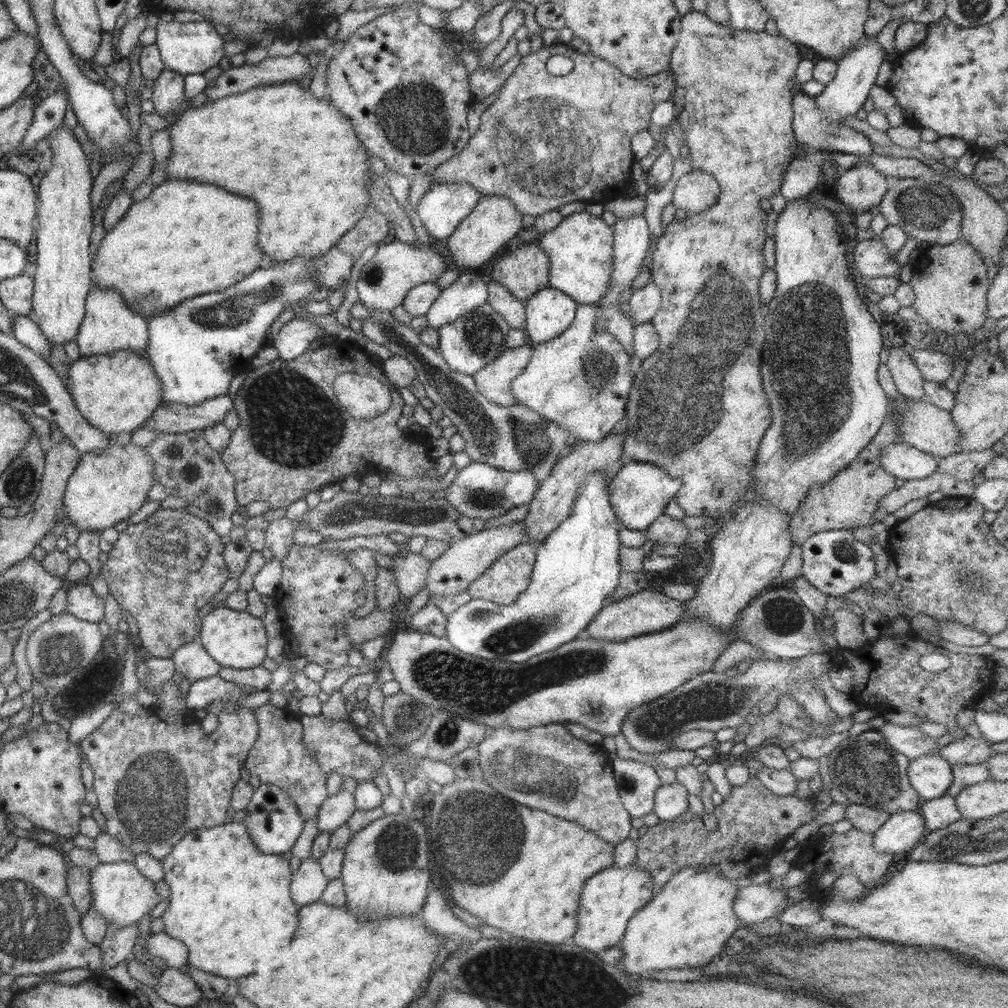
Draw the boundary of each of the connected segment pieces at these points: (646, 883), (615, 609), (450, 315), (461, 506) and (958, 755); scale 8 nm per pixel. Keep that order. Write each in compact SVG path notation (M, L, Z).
M608 867L591 876L584 885L578 907L578 926L572 942L597 954L618 945L625 937L628 921L655 895L651 874L640 867Z
M652 588L637 592L614 603L608 603L587 626L590 639L620 642L640 635L661 631L675 625L686 613L686 601L678 601Z
M463 270L455 283L440 291L429 311L428 326L440 329L452 324L460 316L487 303L489 290L486 282L472 270Z
M472 461L466 468L458 470L455 481L445 488L445 499L464 516L493 520L506 515L511 508L532 500L537 488L537 480L530 470L509 472Z
M964 735L955 738L947 746L942 747L938 754L950 764L978 764L995 755L992 743L984 737L974 738Z

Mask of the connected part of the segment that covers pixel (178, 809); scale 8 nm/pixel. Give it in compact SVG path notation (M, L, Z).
M172 679L163 682L155 689L156 702L144 706L141 714L130 715L116 707L94 732L79 742L93 770L93 790L99 809L106 817L106 833L135 854L149 852L161 861L184 835L196 828L214 828L227 821L234 785L240 779L240 769L245 766L259 730L249 708L236 708L235 714L231 714L230 708L222 709L219 711L222 744L217 744L203 731L201 720L190 710L187 699L181 697L178 685Z

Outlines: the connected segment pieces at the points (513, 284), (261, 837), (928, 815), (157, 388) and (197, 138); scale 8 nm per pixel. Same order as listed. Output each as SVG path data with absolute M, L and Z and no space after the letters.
M525 242L495 264L492 276L525 302L540 289L550 287L550 265L549 256L540 245Z
M261 782L260 786L255 788L246 810L248 812L246 812L243 821L244 826L246 826L253 842L264 854L282 854L287 850L291 850L305 826L306 820L300 814L298 805L290 800L286 791L275 784Z
M948 794L924 802L922 808L918 808L918 811L922 813L928 831L948 827L949 824L963 818L961 812L958 811L955 798Z
M120 351L82 357L72 363L68 377L68 390L78 412L107 435L138 430L163 402L162 382L154 374L146 353Z
M284 81L281 83L272 83L270 85L260 85L246 92L238 94L230 94L221 98L206 102L201 107L195 109L189 107L186 110L179 110L177 118L166 128L171 138L171 146L173 151L167 164L167 175L169 178L178 178L178 180L200 180L200 182L208 182L208 184L218 184L234 194L242 194L248 196L252 200L256 200L256 204L260 206L260 232L258 232L258 244L260 248L270 254L276 261L287 261L302 255L303 257L319 257L325 255L332 247L341 240L341 238L354 228L364 211L371 204L371 192L367 187L367 180L373 174L370 169L369 157L366 153L367 149L363 146L358 138L354 126L350 124L350 119L343 115L331 102L327 96L317 98L309 88L302 88L298 81Z

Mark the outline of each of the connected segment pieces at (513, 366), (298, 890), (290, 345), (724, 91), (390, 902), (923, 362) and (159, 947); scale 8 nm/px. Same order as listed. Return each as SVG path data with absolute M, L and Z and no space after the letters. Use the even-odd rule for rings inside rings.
M531 343L519 348L507 348L494 362L490 362L474 375L477 390L498 406L515 406L516 396L512 394L510 386L528 367L532 354Z
M315 858L302 859L302 865L293 871L291 897L299 907L320 901L328 881Z
M290 320L282 326L280 333L273 338L273 346L278 350L280 359L290 361L299 358L308 348L310 343L320 335L322 328L312 320Z
M690 11L688 14L684 14L680 16L681 21L681 33L679 34L679 39L676 41L676 44L674 45L672 54L671 54L671 61L669 64L669 69L671 72L673 72L673 76L675 79L675 84L677 87L675 88L675 93L673 94L673 101L675 104L675 120L678 120L680 122L680 127L674 127L672 130L674 131L674 134L678 136L678 140L681 142L686 142L686 146L688 146L689 155L692 159L692 166L694 169L698 169L699 171L708 172L708 174L711 174L714 176L715 180L720 183L721 193L718 197L718 200L716 201L716 204L714 206L711 206L710 210L706 209L705 211L699 212L698 214L693 214L684 218L682 221L678 221L674 219L670 224L667 224L665 228L663 229L663 233L657 240L657 247L656 250L653 253L653 261L652 267L651 267L651 274L652 278L655 280L655 283L658 285L658 288L661 292L661 307L658 309L658 312L654 315L654 318L651 318L650 324L654 326L654 330L656 330L659 338L660 338L660 345L658 346L658 349L654 354L652 354L648 359L644 360L642 362L642 366L639 370L639 372L635 373L635 381L633 383L632 389L630 390L629 394L629 400L628 405L626 406L626 414L627 414L627 430L626 434L627 437L625 438L625 443L623 444L623 453L627 455L630 459L633 461L638 461L642 463L650 463L654 464L655 466L658 466L659 468L662 468L664 472L668 472L669 476L679 478L683 483L680 487L680 490L674 495L674 498L678 501L678 504L683 508L686 516L709 516L712 518L723 518L725 514L729 514L729 512L733 512L733 508L739 504L739 500L747 494L747 490L750 488L752 477L752 469L754 469L754 461L756 461L756 455L758 455L758 449L761 443L761 440L763 439L763 436L765 435L765 432L770 428L770 425L773 423L773 416L771 413L770 404L767 398L767 395L765 394L764 388L762 388L763 384L763 378L760 376L760 365L762 365L762 352L763 352L763 346L762 344L765 343L765 328L764 328L764 322L765 322L765 316L768 312L768 307L764 306L762 304L762 300L760 300L760 294L758 294L758 282L760 282L760 276L764 274L765 270L767 269L766 265L764 265L764 255L762 255L762 248L764 246L764 240L766 240L766 216L767 212L765 212L760 207L760 200L762 198L770 198L772 197L776 192L781 190L781 184L783 181L783 172L786 170L786 167L789 166L791 163L791 160L795 156L795 150L797 149L797 141L795 140L794 131L792 128L793 123L793 96L800 92L799 85L800 83L797 81L797 78L795 77L795 69L797 68L798 64L798 58L797 62L793 63L793 56L798 56L798 44L794 44L791 40L788 40L785 36L782 36L780 34L778 35L771 35L769 32L766 32L765 30L762 32L754 32L754 31L742 31L742 30L736 30L735 28L732 28L731 25L726 26L725 24L718 24L717 22L714 22L705 12L700 11ZM708 38L718 38L718 40L724 40L724 44L720 46L722 50L718 50L718 52L712 52L710 50L710 46L706 44L706 40Z
M398 813L373 820L366 828L353 834L352 838L343 848L345 857L341 870L341 879L347 894L346 906L359 919L380 919L388 915L416 915L420 914L428 894L430 870L428 869L427 830L419 821L419 816L407 816Z
M940 349L913 351L911 356L924 379L944 384L945 380L952 377L955 360L948 358Z
M166 931L152 934L147 942L150 956L162 958L167 968L180 968L184 964L189 964L189 948L181 940L168 936Z

